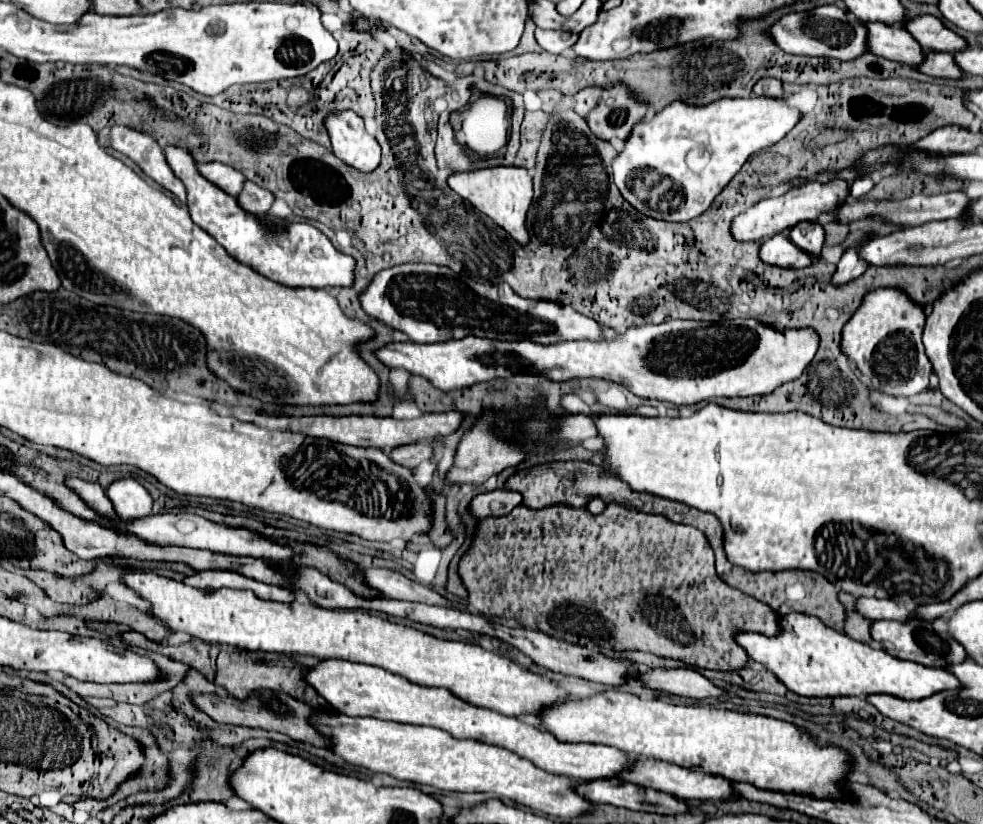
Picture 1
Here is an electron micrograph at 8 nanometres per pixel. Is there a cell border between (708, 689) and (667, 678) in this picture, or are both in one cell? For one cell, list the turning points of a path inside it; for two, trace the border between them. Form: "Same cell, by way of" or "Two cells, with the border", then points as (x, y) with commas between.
Same cell, by way of (688, 682)

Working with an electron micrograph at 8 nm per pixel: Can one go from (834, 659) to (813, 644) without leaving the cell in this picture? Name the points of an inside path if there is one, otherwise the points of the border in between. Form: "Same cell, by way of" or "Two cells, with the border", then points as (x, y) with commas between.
Same cell, by way of (821, 654)

